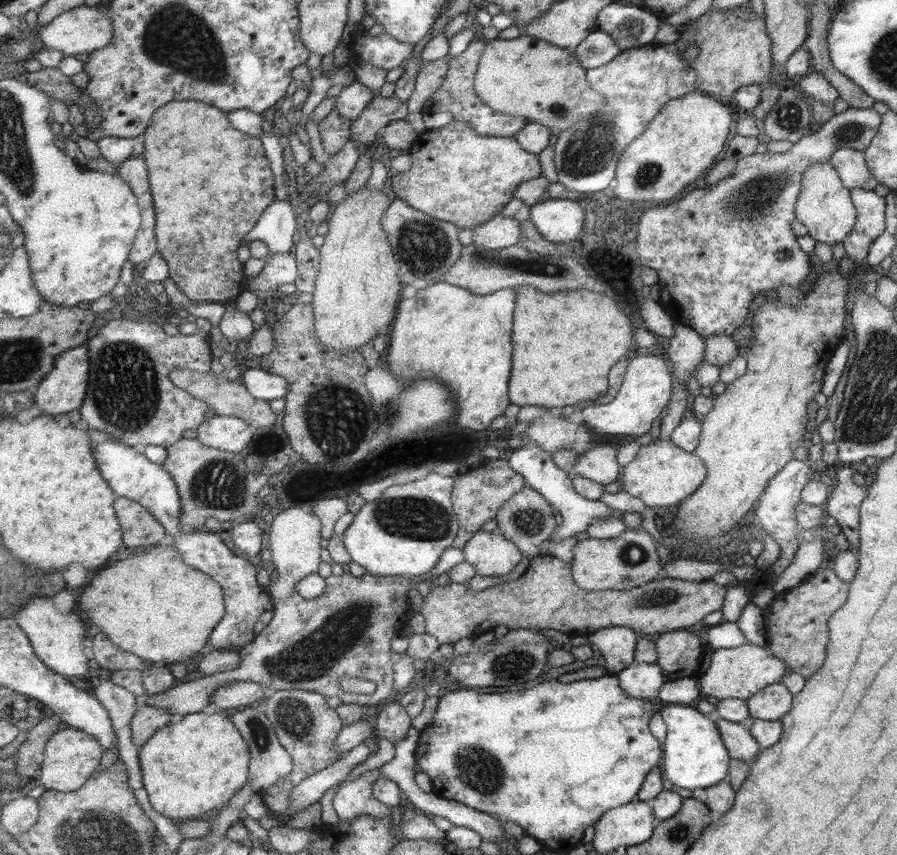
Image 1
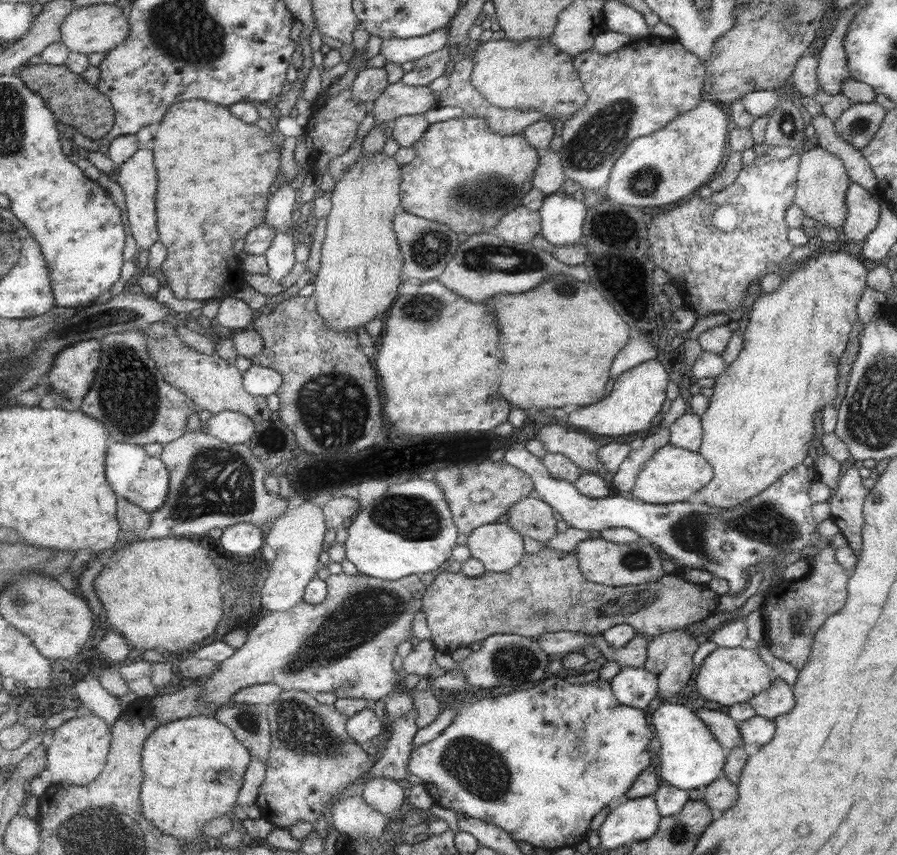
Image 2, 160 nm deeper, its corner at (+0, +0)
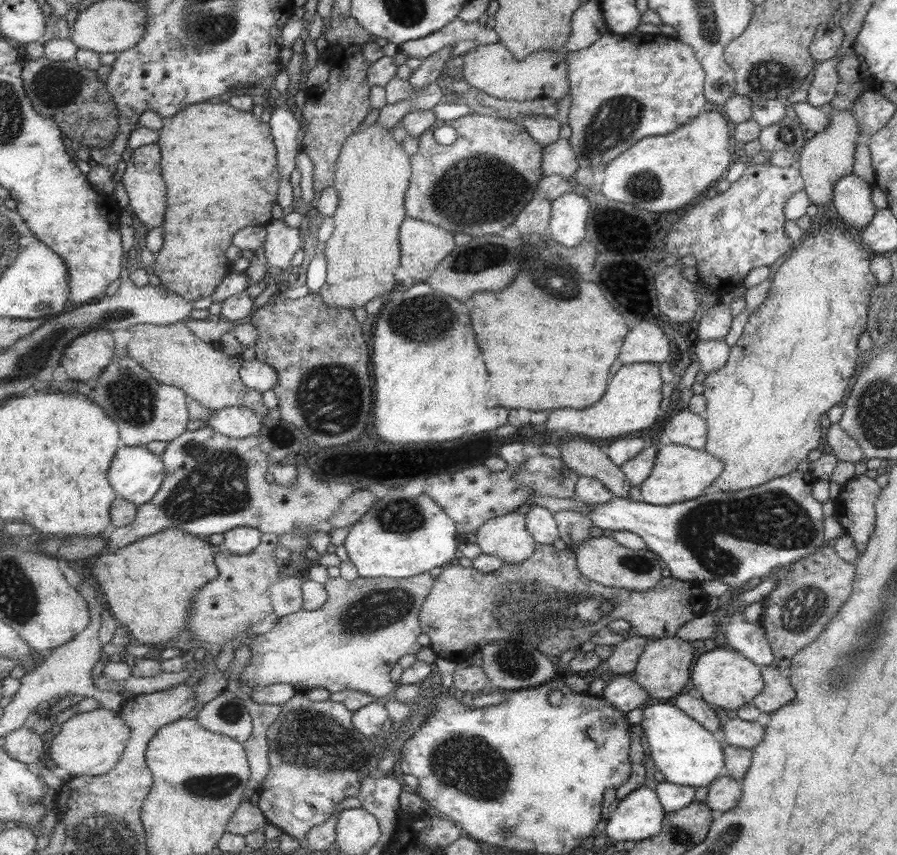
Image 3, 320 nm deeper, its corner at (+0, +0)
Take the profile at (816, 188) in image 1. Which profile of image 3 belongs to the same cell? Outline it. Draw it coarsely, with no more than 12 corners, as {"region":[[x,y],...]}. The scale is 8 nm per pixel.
{"region":[[825,107],[828,125],[797,153],[815,206],[852,173],[860,137],[851,108]]}

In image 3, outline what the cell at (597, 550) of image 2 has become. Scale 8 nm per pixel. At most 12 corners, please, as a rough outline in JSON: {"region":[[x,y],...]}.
{"region":[[593,537],[575,553],[603,586],[643,592],[661,578],[658,557]]}

